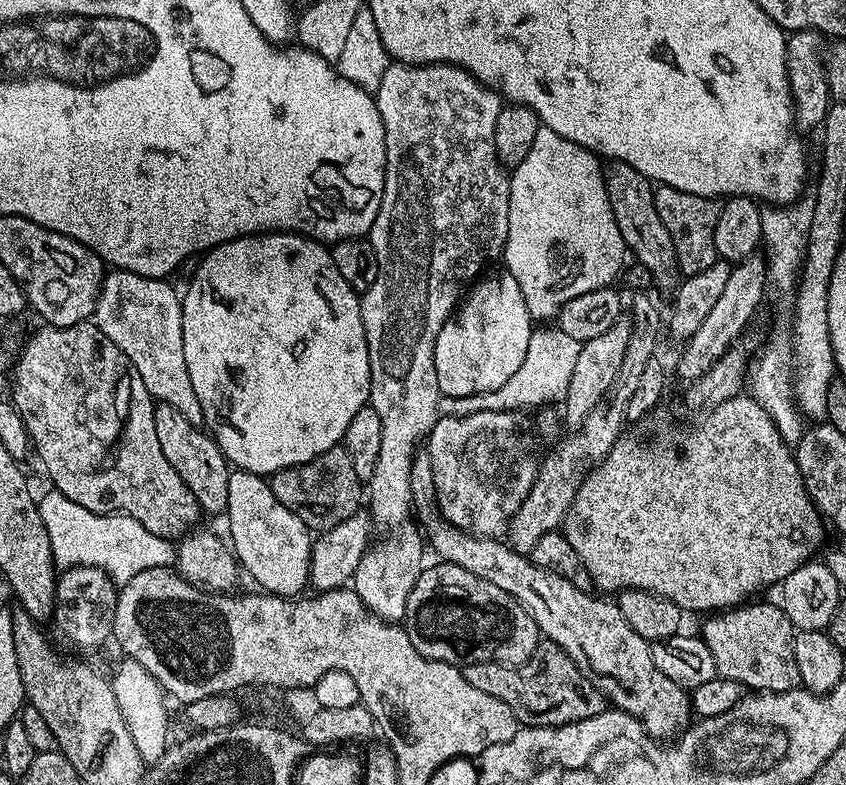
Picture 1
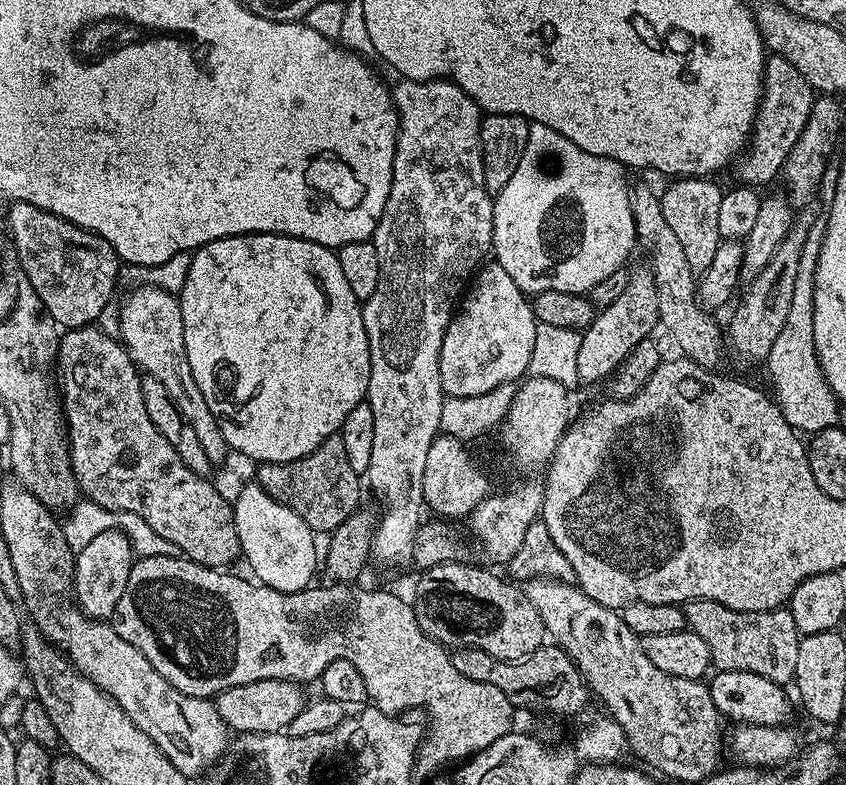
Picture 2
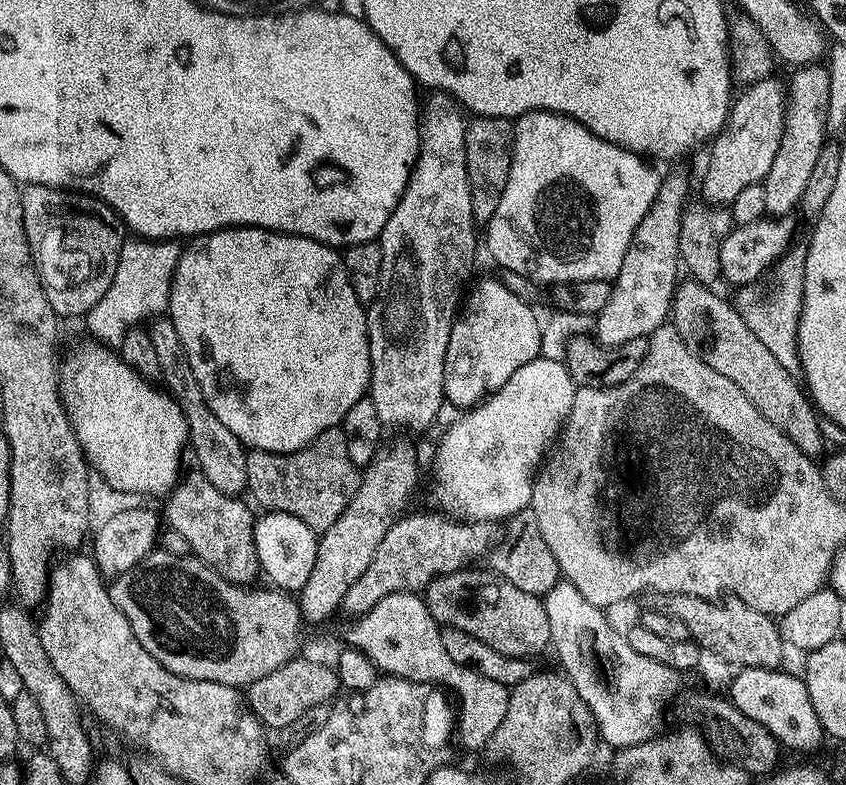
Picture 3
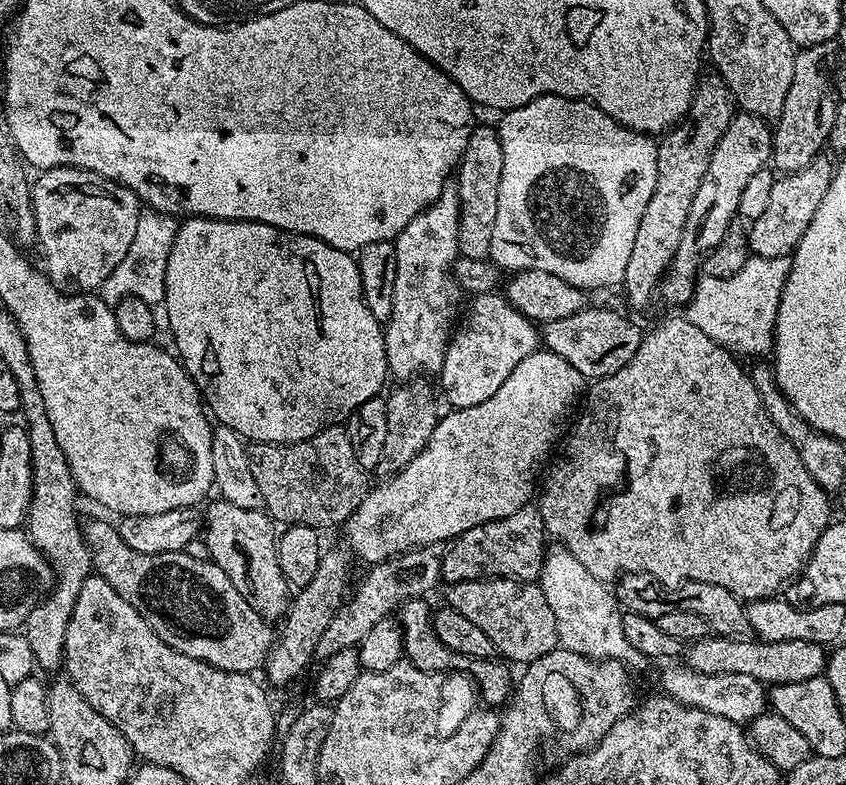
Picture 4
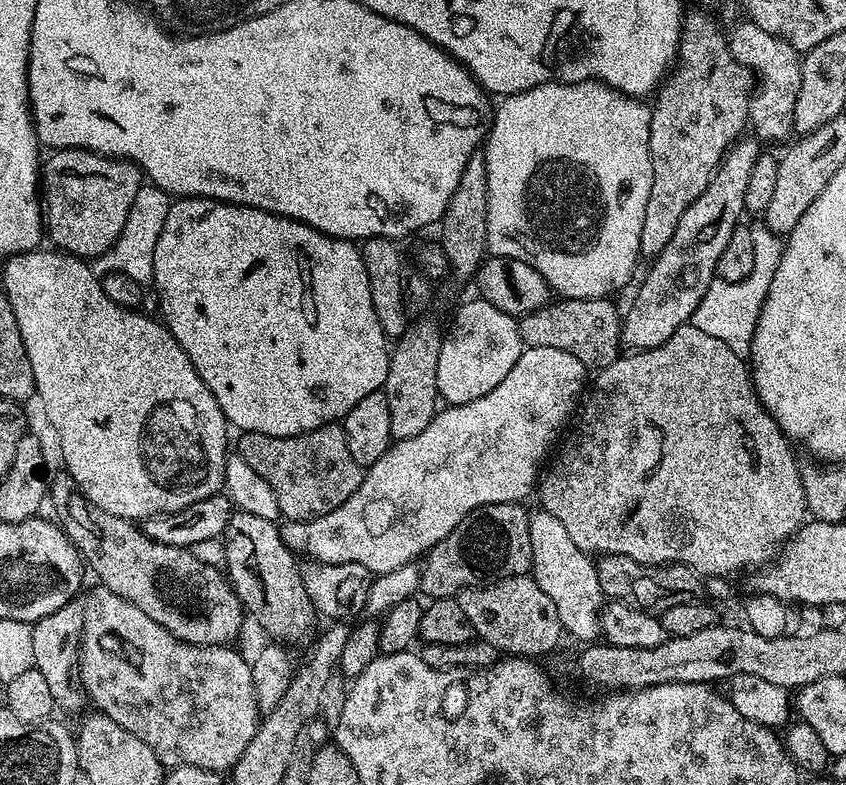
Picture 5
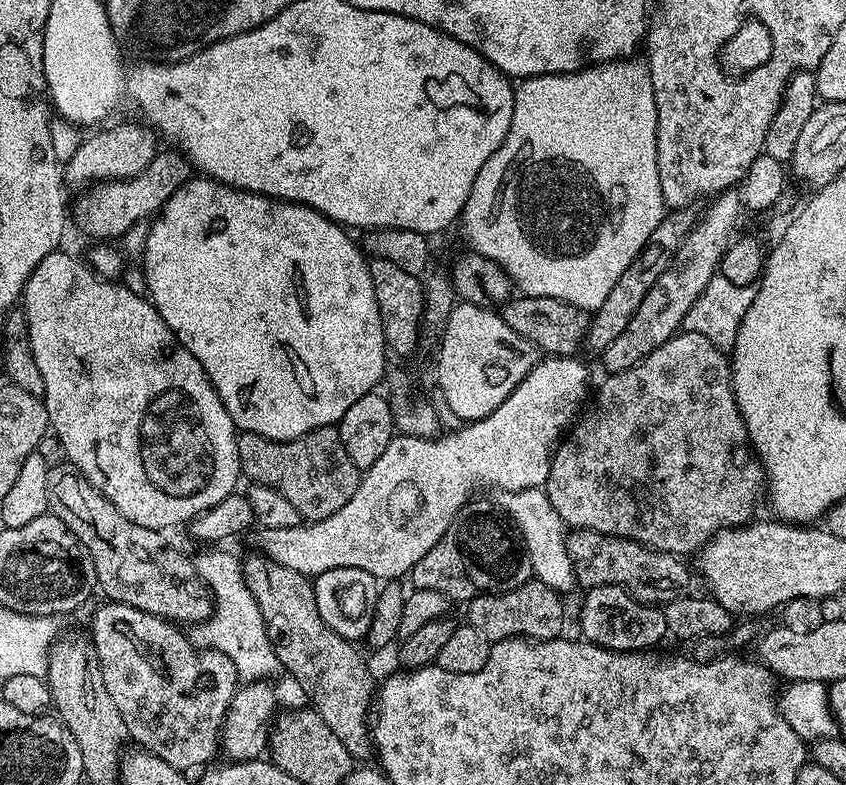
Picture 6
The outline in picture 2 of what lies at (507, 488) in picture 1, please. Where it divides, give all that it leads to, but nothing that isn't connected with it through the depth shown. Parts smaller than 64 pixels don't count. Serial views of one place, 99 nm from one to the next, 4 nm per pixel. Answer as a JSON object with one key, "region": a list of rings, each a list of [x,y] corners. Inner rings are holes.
{"region":[[[441,434],[430,446],[430,454],[426,454],[426,474],[422,474],[424,502],[429,509],[433,508],[440,515],[437,517],[467,518],[489,495],[488,480],[479,462],[468,453],[468,448],[465,441]]]}

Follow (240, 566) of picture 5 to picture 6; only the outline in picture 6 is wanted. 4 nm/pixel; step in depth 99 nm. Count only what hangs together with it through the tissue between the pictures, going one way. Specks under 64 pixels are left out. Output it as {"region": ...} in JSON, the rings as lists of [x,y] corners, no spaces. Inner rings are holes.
{"region":[[[259,554],[244,556],[244,577],[258,602],[258,610],[262,610],[262,622],[266,626],[266,634],[272,643],[274,654],[282,665],[283,671],[292,672],[294,679],[300,683],[300,688],[309,696],[311,707],[316,713],[338,734],[342,746],[353,758],[360,758],[370,752],[370,709],[374,704],[374,684],[372,688],[372,676],[364,665],[362,657],[356,653],[357,645],[351,640],[339,636],[328,625],[328,621],[322,618],[316,601],[318,592],[313,581],[307,576],[298,574],[298,570],[290,570],[287,566],[278,566],[273,560]]]}

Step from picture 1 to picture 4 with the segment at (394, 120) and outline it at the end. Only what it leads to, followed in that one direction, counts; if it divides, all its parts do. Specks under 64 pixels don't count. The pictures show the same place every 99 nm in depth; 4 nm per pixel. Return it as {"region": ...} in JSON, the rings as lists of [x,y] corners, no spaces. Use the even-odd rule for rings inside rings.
{"region":[[[446,186],[442,194],[428,208],[423,208],[405,228],[396,235],[396,273],[394,274],[394,306],[390,310],[390,318],[383,325],[384,349],[389,373],[397,381],[403,382],[423,377],[424,372],[439,373],[444,361],[444,351],[452,339],[454,325],[458,320],[456,307],[460,304],[462,293],[452,276],[452,266],[461,255],[458,242],[458,214],[460,203],[455,187]]]}

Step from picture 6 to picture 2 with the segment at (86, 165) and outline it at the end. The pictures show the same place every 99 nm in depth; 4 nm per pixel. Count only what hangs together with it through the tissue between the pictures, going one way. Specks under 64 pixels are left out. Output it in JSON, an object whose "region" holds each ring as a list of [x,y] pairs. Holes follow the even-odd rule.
{"region":[[[14,200],[7,208],[8,236],[12,239],[13,250],[16,251],[15,263],[26,274],[30,286],[34,286],[44,309],[64,330],[83,328],[95,323],[102,311],[111,303],[110,298],[122,272],[122,261],[110,246],[110,242],[38,206],[30,206],[30,202]]]}

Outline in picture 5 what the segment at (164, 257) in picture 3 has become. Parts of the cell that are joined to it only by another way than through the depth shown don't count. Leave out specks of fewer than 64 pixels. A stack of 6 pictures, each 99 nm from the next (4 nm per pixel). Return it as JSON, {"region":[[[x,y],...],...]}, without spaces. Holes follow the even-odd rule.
{"region":[[[153,184],[141,185],[136,190],[134,204],[127,215],[122,234],[115,240],[109,252],[95,257],[90,264],[91,270],[103,278],[106,273],[122,273],[128,278],[133,278],[138,286],[151,283],[153,278],[154,249],[158,238],[161,237],[162,228],[172,205],[172,198]]]}

